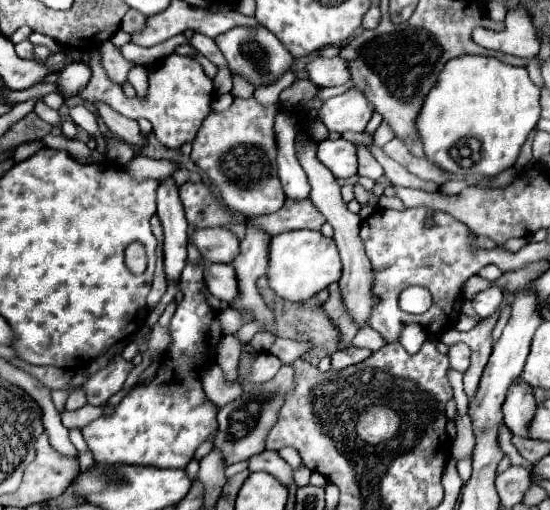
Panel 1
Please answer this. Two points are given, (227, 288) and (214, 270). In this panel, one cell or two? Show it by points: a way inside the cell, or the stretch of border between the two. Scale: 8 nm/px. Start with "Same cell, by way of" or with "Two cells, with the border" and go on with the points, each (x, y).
Same cell, by way of (227, 285)

